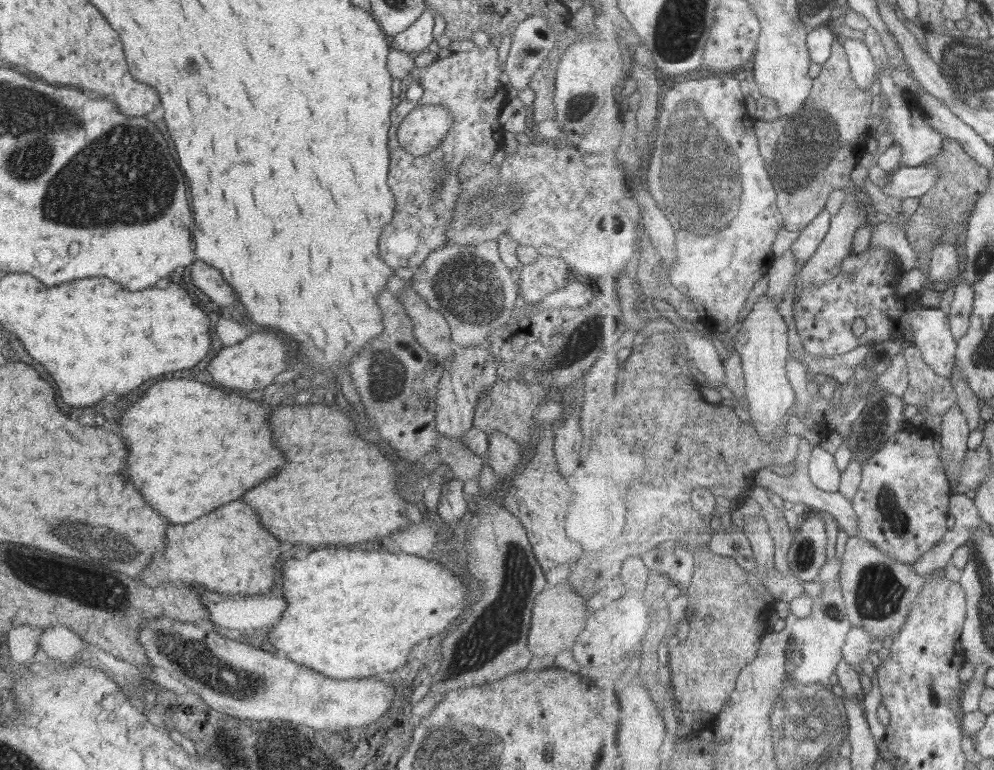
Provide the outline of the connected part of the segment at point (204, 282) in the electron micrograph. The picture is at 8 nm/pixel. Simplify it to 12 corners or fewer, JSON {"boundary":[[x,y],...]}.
{"boundary":[[196,260],[192,281],[222,306],[238,302],[232,286],[212,266]]}

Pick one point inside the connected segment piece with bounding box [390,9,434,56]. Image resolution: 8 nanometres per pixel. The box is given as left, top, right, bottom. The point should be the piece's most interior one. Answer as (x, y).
(418, 36)

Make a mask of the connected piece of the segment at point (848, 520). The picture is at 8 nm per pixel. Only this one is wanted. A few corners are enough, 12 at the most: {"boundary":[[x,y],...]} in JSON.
{"boundary":[[762,468],[757,484],[790,506],[833,514],[850,536],[862,532],[855,504],[843,492],[820,488],[811,477],[794,480]]}

